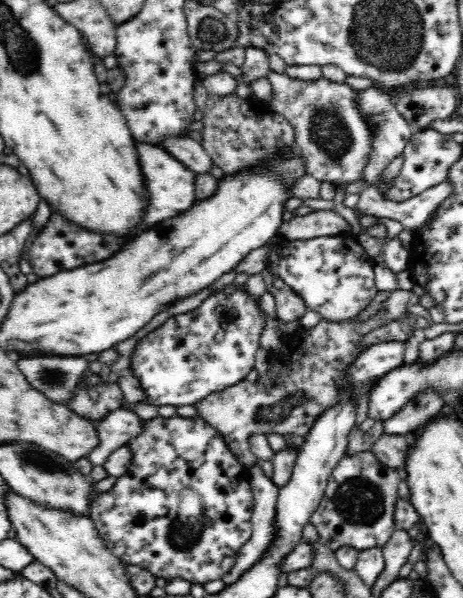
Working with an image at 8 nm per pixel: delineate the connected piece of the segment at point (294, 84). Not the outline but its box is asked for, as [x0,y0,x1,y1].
[268,69,370,184]

